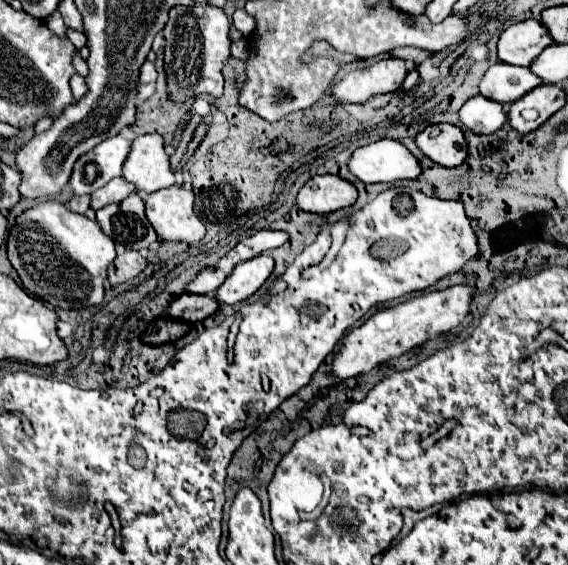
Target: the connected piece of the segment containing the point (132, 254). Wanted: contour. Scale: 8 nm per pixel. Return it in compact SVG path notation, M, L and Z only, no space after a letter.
M125 250L121 252L115 262L109 266L109 282L111 286L117 286L121 282L127 282L135 278L139 272L143 272L147 266L147 260L137 250Z

